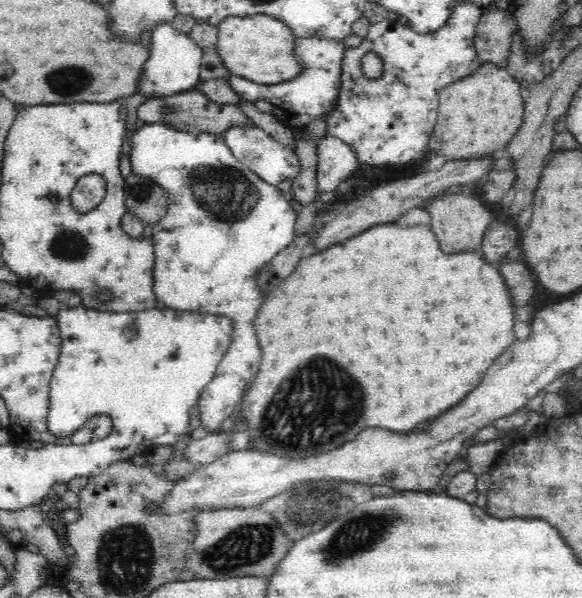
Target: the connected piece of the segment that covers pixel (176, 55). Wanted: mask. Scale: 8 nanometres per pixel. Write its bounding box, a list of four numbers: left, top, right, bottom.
[138,21,202,99]

